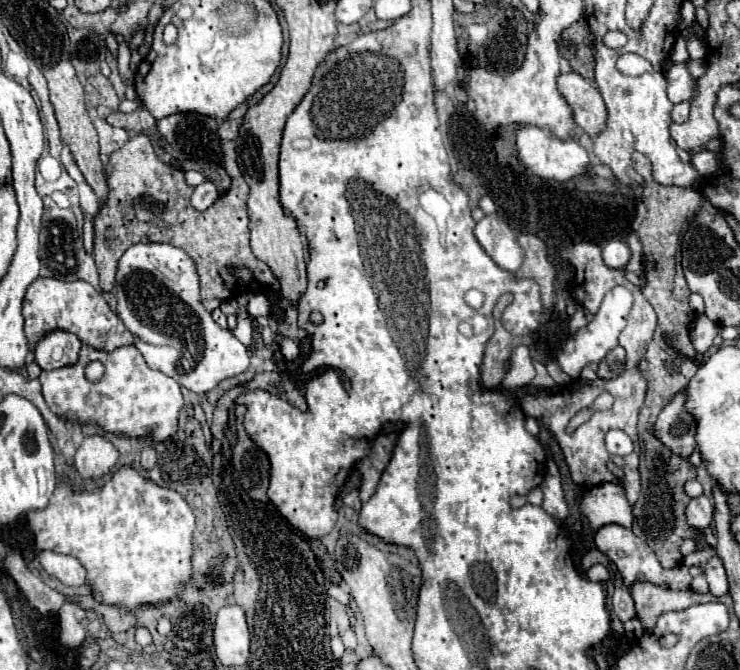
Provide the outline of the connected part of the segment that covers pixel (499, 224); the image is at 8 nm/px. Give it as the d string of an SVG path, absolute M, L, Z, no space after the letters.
M486 215L478 221L474 229L476 239L482 243L484 251L506 271L518 271L524 261L524 251L516 241L514 231L500 215Z

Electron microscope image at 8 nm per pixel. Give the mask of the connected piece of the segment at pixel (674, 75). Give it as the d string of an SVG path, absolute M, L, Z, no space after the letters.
M682 61L673 62L669 71L666 71L667 96L672 103L682 103L692 99L694 89L694 77Z

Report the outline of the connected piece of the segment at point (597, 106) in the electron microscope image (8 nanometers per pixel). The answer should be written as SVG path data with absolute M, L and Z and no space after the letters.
M574 71L558 75L558 91L572 107L574 123L588 135L598 135L606 125L606 107L600 91Z

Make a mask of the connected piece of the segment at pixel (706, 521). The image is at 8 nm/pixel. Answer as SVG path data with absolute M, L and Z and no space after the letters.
M700 495L696 499L692 499L686 507L686 519L690 523L690 527L696 533L704 533L704 529L708 529L712 525L714 519L714 507L712 507L712 499L706 495Z

